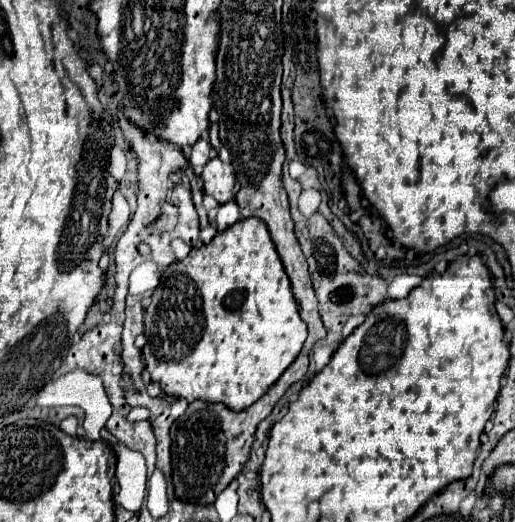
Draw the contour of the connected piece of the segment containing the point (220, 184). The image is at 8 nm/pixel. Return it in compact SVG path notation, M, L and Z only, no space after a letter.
M212 158L202 172L204 192L212 196L218 204L224 204L236 196L236 176L234 168L228 162L222 162L220 158Z

